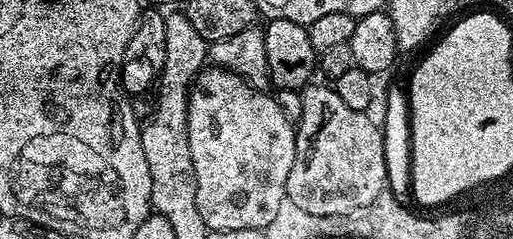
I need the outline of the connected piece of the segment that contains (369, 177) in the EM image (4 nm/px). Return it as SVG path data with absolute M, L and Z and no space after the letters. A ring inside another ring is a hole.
M311 84L302 91L304 114L295 126L295 159L289 168L287 197L304 212L326 214L330 219L346 219L373 205L387 186L387 165L380 123L369 120L362 110L349 108L330 85Z

